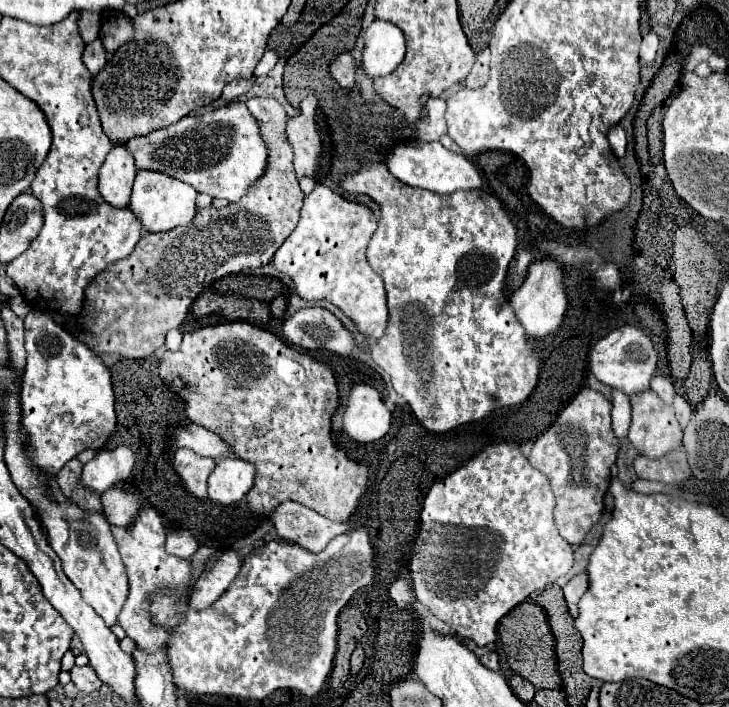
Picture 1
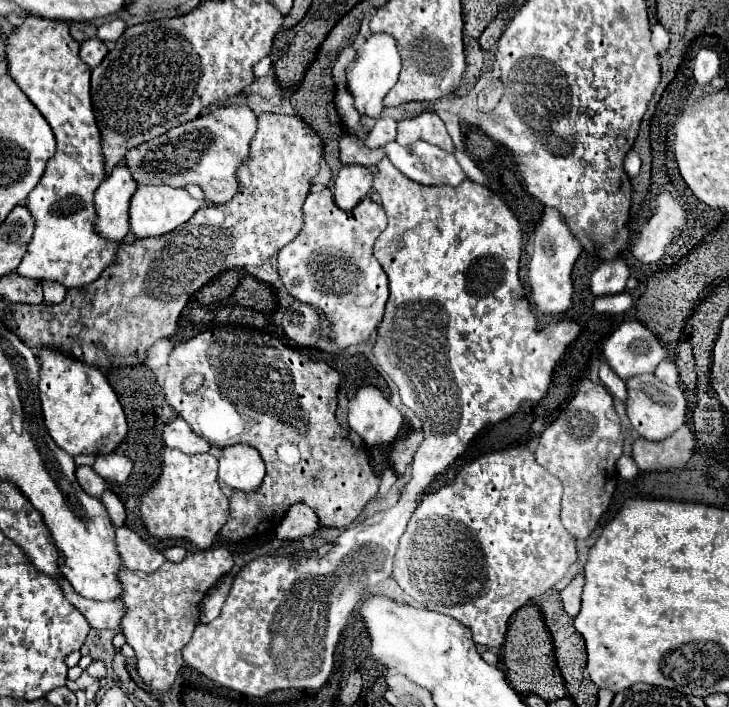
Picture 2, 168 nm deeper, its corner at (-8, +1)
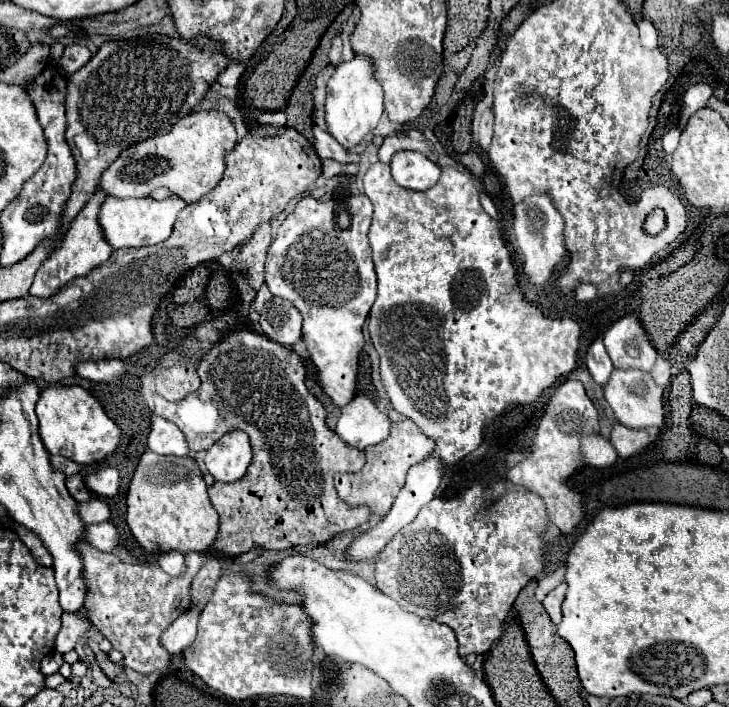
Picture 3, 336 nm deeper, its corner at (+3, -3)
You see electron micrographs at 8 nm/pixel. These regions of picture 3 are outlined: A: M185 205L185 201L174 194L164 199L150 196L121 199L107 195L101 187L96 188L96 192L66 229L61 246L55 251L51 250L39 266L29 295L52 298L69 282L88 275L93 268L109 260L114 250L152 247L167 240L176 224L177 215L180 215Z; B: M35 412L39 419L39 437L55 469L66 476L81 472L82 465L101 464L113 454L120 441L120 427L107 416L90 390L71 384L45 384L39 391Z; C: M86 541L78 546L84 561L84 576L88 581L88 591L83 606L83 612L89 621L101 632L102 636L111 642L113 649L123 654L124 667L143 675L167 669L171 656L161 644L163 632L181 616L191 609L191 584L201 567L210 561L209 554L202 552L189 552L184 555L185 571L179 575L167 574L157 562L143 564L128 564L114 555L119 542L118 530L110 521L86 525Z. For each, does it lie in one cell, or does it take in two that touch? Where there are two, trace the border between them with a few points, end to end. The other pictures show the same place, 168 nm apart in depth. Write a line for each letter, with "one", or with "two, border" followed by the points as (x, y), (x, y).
A: two, border (107, 195), (100, 206), (98, 223), (106, 241), (114, 249)
B: two, border (50, 455), (64, 455), (81, 465)
C: two, border (86, 541), (100, 551), (113, 553)

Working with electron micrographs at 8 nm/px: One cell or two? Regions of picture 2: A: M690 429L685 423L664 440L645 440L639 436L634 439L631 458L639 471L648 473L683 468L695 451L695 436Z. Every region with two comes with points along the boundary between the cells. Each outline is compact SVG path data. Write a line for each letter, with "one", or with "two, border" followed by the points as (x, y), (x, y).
A: one

